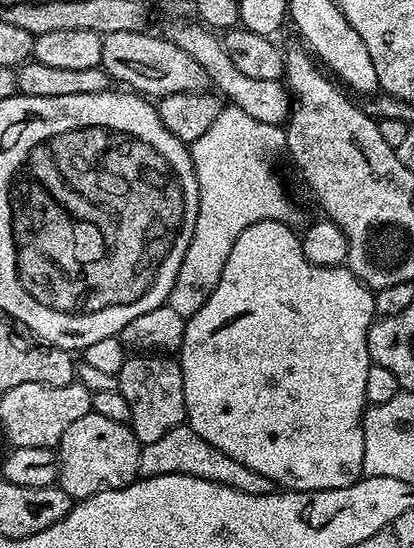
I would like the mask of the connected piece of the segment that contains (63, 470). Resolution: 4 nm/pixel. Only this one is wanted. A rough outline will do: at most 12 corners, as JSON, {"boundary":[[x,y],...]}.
{"boundary":[[90,411],[63,433],[57,483],[75,501],[141,475],[128,423]]}

